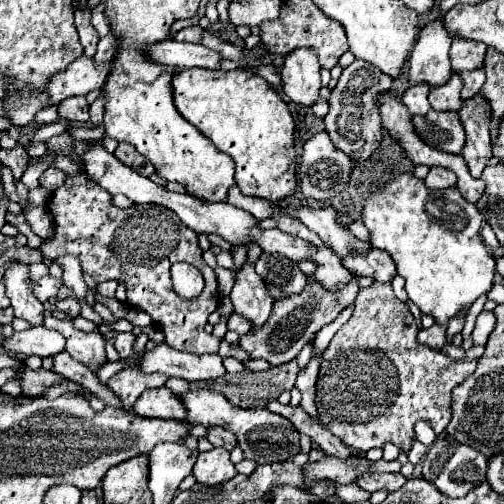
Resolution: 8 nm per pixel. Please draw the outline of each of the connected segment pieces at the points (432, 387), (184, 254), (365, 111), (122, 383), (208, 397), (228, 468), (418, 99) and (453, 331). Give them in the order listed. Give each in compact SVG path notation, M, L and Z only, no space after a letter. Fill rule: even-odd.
M376 282L368 288L360 288L354 300L354 314L334 334L330 346L326 348L320 376L316 382L318 420L352 450L364 454L370 448L382 448L386 442L410 450L410 442L414 438L414 424L418 420L430 420L436 434L442 434L448 426L450 392L476 370L476 362L450 360L446 354L418 344L416 334L418 324L408 310L408 304L396 298L390 284Z
M82 168L78 174L66 176L64 184L54 190L48 206L54 218L54 236L46 238L40 246L44 258L56 260L64 254L72 254L80 260L84 274L90 274L96 282L106 282L110 278L126 282L128 304L148 312L152 320L162 326L166 344L174 350L194 354L218 353L221 340L204 332L208 316L220 302L218 278L202 260L198 234L186 228L174 212L158 204L134 204L120 210L112 204L112 196L98 188ZM174 262L190 262L202 272L206 286L196 300L180 300L172 290L170 266Z
M356 58L350 66L342 70L338 84L330 92L328 98L330 112L324 118L326 132L330 134L334 144L354 160L366 160L378 148L378 142L382 138L378 96L382 96L384 90L390 90L390 86L392 86L390 76L386 76L380 68L374 68L374 64L366 64L366 60Z
M124 368L108 380L108 386L122 398L124 408L132 410L134 402L146 388L160 388L166 384L166 380L168 376L162 376L158 372L144 374L140 368Z
M190 390L180 396L188 416L188 422L196 422L202 426L222 426L234 432L238 438L238 446L244 452L244 458L254 460L256 464L274 464L274 462L286 462L290 456L300 454L300 432L290 424L290 420L266 410L266 408L238 408L232 406L220 392L214 390Z
M212 448L208 452L200 452L192 474L198 482L212 486L230 480L236 474L236 468L230 462L230 452L226 448Z
M416 84L416 86L410 86L404 90L402 102L408 106L408 110L412 114L426 114L430 110L428 90L430 90L428 84Z
M458 314L458 316L454 316L454 318L450 320L448 332L446 332L446 342L448 342L448 344L452 344L454 336L462 332L462 326L464 326L464 314Z

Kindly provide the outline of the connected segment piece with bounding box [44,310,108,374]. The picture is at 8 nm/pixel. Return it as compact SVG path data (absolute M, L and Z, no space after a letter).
M44 310L44 326L54 328L66 336L66 352L88 366L94 374L108 362L106 338L100 332L82 332L72 326L70 318L56 318L50 310Z

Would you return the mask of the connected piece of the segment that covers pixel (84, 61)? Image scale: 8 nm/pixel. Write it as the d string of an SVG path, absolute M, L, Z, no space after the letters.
M80 56L64 72L56 74L48 82L46 92L50 96L50 104L60 104L68 96L80 96L88 94L90 90L102 88L108 74L110 74L110 64L94 66L92 58Z

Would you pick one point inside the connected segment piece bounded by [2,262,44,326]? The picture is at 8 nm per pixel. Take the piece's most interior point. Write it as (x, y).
(20, 289)

